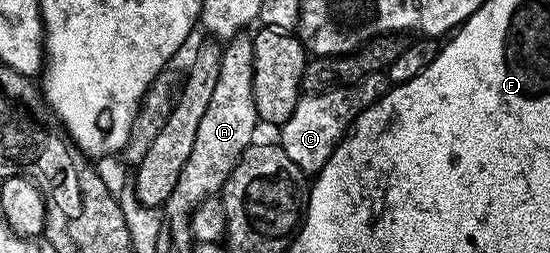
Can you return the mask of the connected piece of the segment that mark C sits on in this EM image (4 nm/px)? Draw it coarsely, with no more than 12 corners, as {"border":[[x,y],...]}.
{"border":[[384,72],[301,95],[280,147],[319,173],[352,121],[378,99]]}

